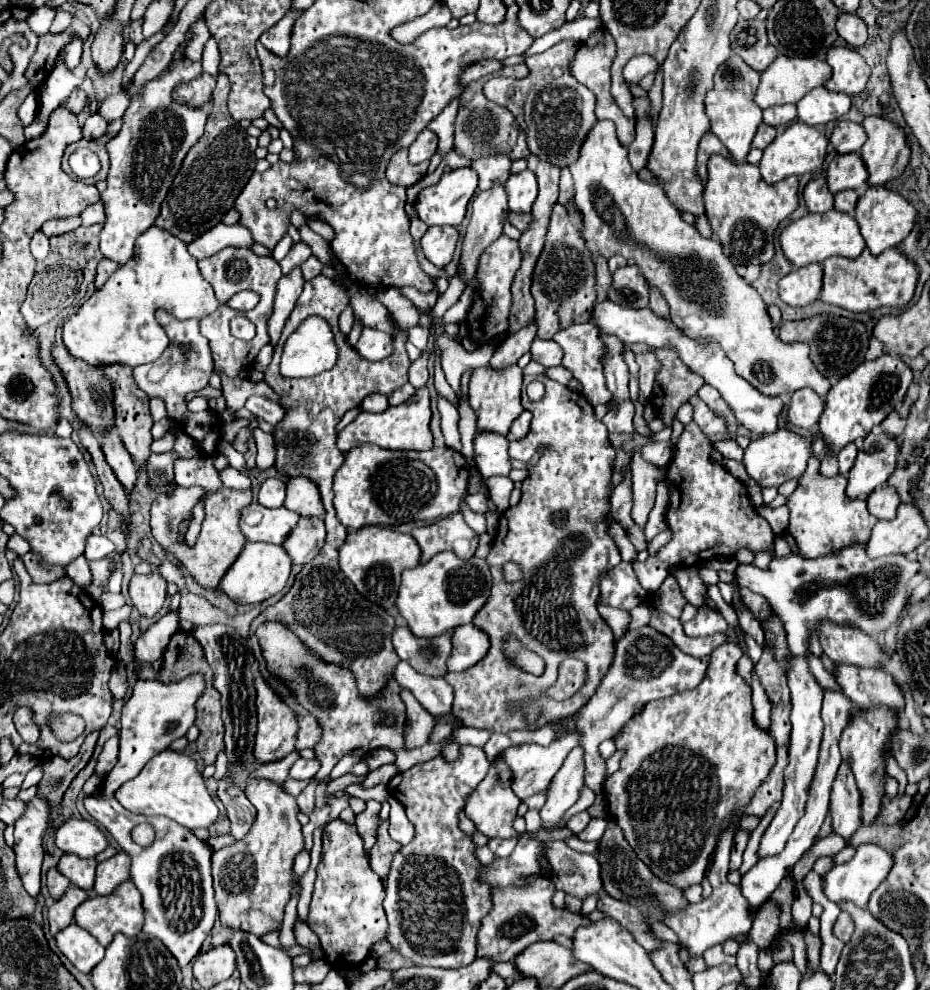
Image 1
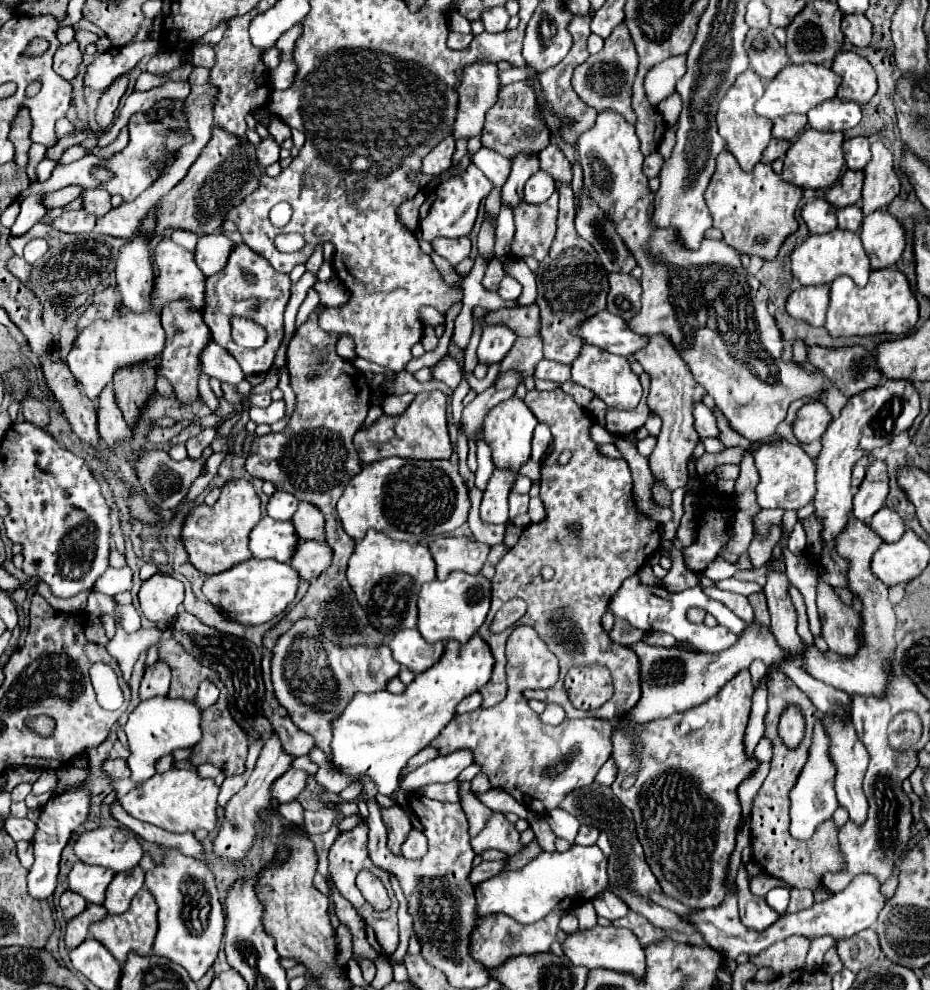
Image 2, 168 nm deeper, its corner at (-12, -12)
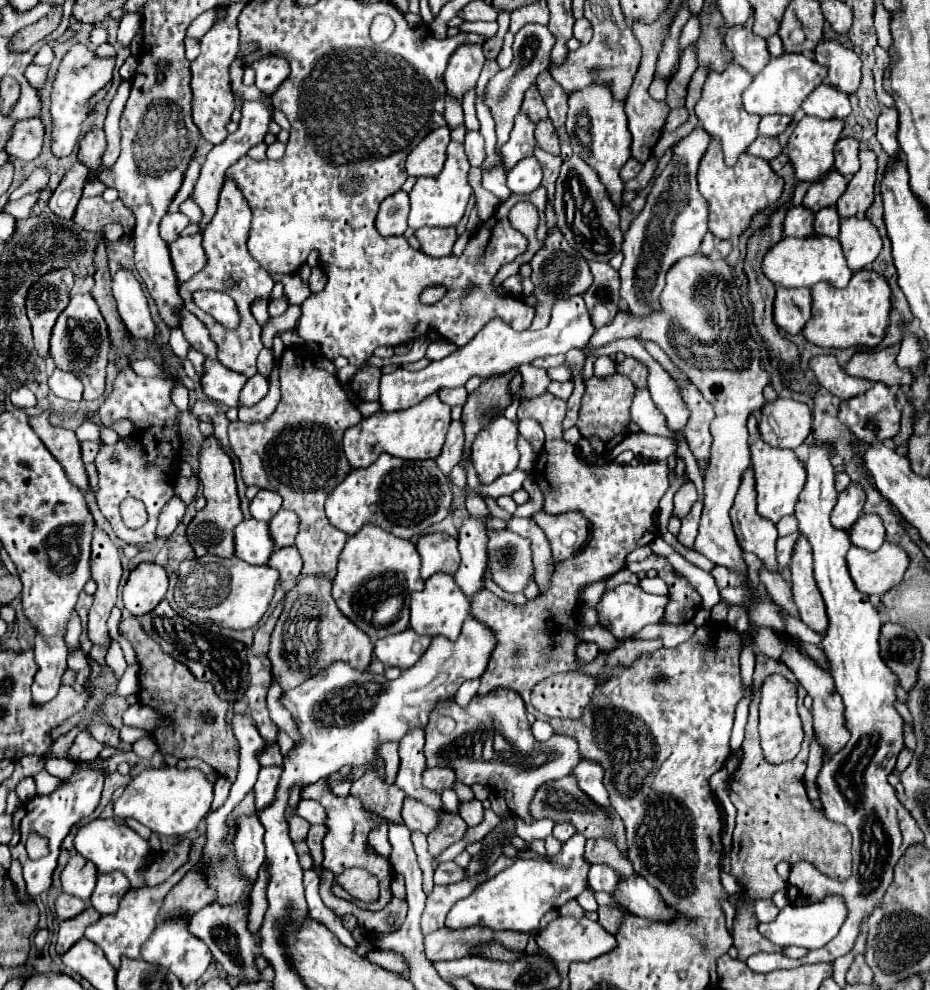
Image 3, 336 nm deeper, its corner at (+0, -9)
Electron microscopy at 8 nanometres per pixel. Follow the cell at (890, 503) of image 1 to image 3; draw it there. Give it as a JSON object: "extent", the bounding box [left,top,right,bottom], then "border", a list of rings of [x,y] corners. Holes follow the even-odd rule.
{"extent":[850,513,884,551],"border":[[[874,513],[862,515],[850,529],[850,541],[852,541],[852,545],[866,549],[866,551],[880,549],[884,543],[882,519]]]}

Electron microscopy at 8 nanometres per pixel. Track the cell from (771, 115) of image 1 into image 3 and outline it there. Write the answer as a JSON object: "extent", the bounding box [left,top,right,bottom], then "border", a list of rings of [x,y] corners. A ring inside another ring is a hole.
{"extent":[760,115,792,137],"border":[[[766,115],[760,121],[760,135],[778,137],[790,125],[790,121],[792,121],[792,117],[788,117],[788,115]]]}

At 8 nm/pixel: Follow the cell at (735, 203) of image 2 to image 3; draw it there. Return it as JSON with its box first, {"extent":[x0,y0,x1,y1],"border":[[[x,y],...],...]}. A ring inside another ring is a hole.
{"extent":[698,139,784,239],"border":[[[712,139],[698,167],[698,189],[702,197],[710,203],[710,221],[708,227],[718,239],[734,239],[738,237],[750,223],[756,211],[762,211],[766,205],[778,201],[784,181],[772,171],[768,161],[742,153],[734,167],[724,163],[722,147],[718,139]]]}

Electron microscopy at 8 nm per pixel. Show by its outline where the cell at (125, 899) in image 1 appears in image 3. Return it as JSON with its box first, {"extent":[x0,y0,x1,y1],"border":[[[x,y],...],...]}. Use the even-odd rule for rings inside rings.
{"extent":[86,869,184,969],"border":[[[178,869],[168,881],[164,881],[162,885],[156,885],[156,887],[142,887],[142,889],[130,889],[122,901],[120,901],[120,909],[112,915],[104,915],[100,917],[98,923],[90,925],[90,929],[86,929],[86,939],[90,939],[92,943],[96,943],[106,959],[110,961],[110,965],[114,969],[120,967],[120,959],[122,955],[130,957],[130,959],[138,959],[140,957],[140,947],[142,943],[152,935],[154,927],[156,927],[156,915],[158,915],[158,909],[162,907],[162,901],[164,897],[168,895],[168,891],[184,877],[182,869]]]}

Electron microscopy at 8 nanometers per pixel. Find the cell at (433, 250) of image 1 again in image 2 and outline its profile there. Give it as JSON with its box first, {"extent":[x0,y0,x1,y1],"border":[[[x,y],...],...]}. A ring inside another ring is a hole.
{"extent":[432,236,470,266],"border":[[[466,236],[456,238],[456,240],[450,240],[450,238],[432,240],[432,248],[436,254],[446,258],[452,266],[456,266],[458,262],[462,262],[464,258],[470,256],[470,240]]]}

